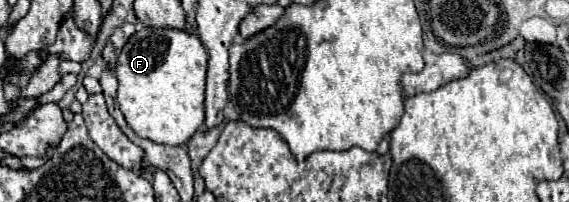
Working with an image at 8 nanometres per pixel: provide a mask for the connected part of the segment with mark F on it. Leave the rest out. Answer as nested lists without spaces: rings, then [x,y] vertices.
[[[137,26],[139,30],[125,42],[123,50],[119,52],[115,74],[119,80],[119,108],[139,138],[153,140],[157,144],[181,146],[185,144],[203,124],[205,120],[205,72],[209,54],[201,40],[185,30],[175,28],[149,28]]]

